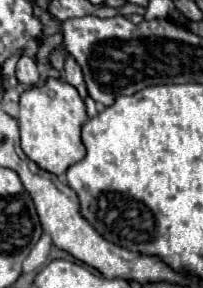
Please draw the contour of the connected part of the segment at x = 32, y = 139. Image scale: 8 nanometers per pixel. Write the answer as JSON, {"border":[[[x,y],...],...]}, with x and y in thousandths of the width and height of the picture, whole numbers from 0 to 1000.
{"border":[[[241,271],[212,306],[153,306],[103,326],[94,354],[94,458],[103,458],[103,514],[113,528],[192,569],[192,583],[291,611],[320,590],[389,563],[419,542],[419,514],[399,493],[399,438],[429,417],[419,361],[389,340],[379,313],[310,278]]]}

